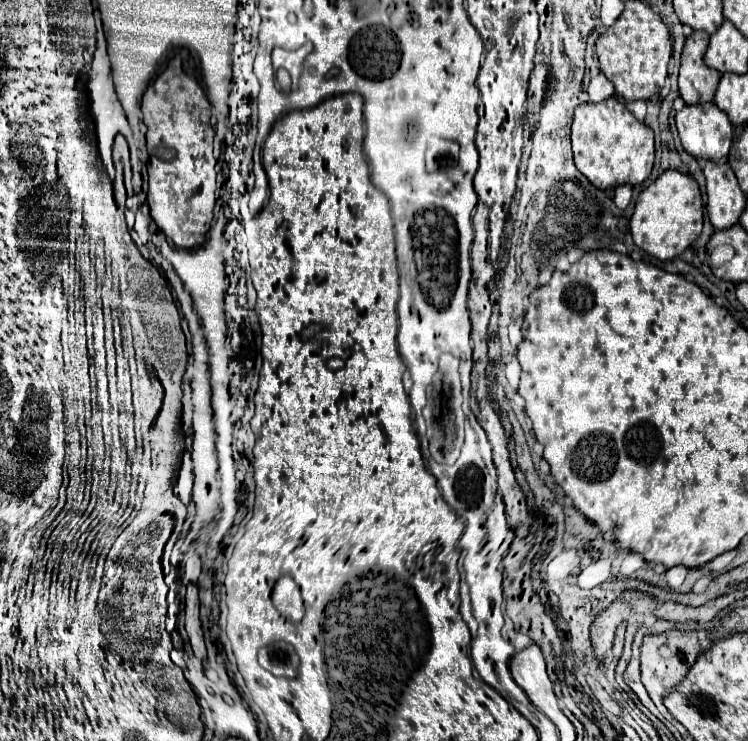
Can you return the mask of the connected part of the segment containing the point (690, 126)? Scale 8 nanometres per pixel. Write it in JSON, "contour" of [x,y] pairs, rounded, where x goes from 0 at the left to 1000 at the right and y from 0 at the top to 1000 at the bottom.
{"contour":[[[955,138],[917,140],[904,151],[904,173],[912,197],[925,211],[963,216],[979,194],[979,165]]]}

